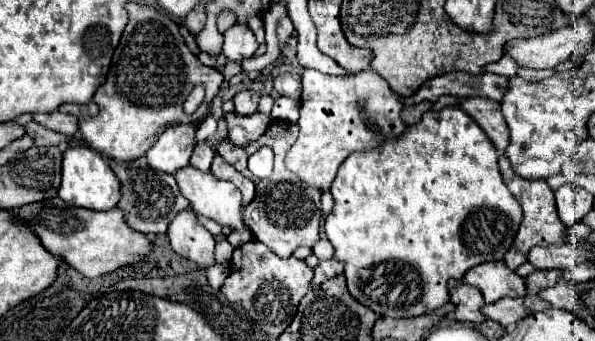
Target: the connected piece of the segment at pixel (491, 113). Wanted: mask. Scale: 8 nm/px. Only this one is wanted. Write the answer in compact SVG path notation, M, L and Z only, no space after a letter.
M463 98L459 104L489 136L497 150L505 150L509 144L509 128L501 114L501 104L489 98Z

